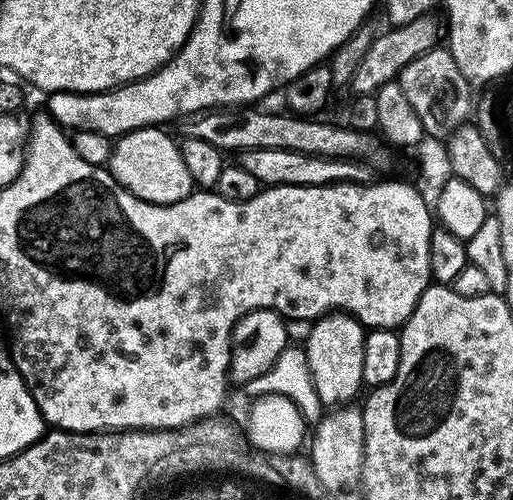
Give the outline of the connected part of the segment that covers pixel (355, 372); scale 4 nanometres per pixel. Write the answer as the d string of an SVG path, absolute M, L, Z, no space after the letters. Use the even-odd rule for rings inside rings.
M329 312L319 322L315 323L310 332L310 340L306 344L310 372L314 376L314 384L318 388L318 396L326 408L339 408L357 401L360 390L365 389L363 366L366 365L366 328L358 319L343 312Z

